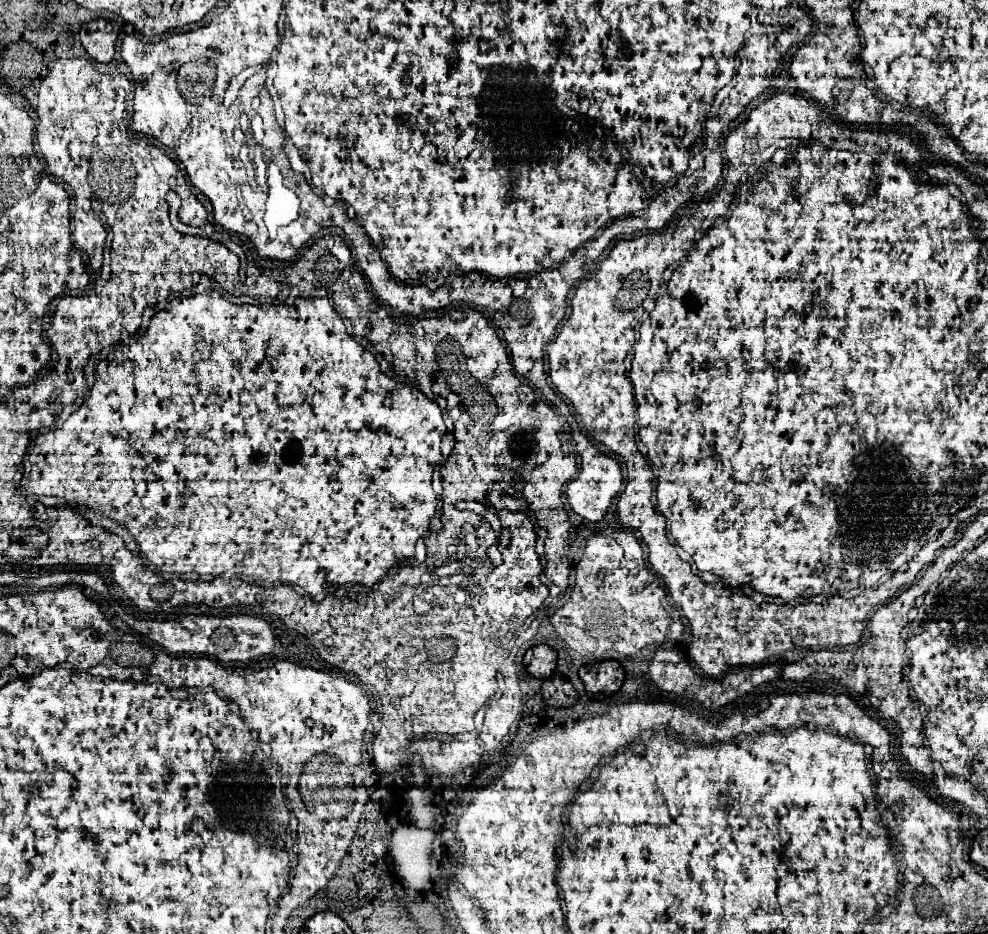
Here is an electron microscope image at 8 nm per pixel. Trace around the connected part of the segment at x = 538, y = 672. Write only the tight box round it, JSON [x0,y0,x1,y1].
[523,644,557,678]

